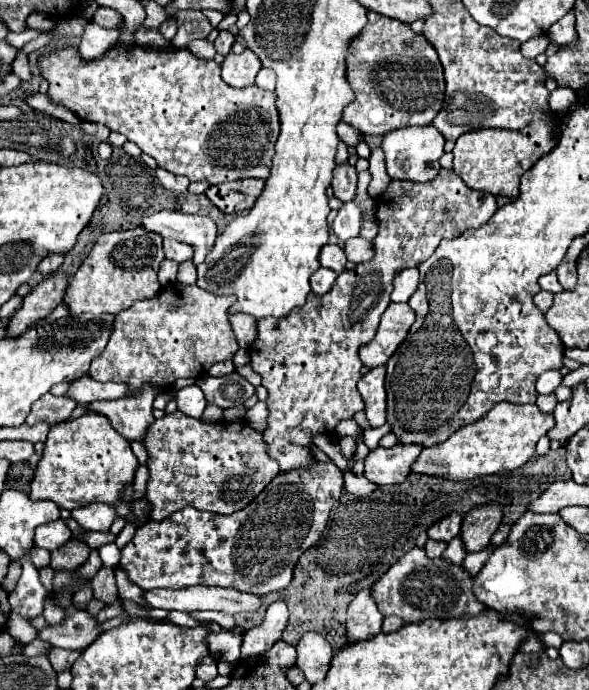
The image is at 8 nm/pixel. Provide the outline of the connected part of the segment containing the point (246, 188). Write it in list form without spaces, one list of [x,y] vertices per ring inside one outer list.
[[[246,179],[246,181],[230,181],[222,185],[212,185],[206,191],[206,197],[224,213],[248,211],[264,191],[262,179]]]

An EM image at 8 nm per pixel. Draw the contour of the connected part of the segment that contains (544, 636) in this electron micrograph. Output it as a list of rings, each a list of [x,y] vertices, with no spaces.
[[[554,631],[540,633],[540,635],[536,635],[536,637],[542,641],[544,649],[548,649],[548,647],[556,647],[556,649],[560,649],[560,645],[562,645],[562,637],[560,637],[558,633],[554,633]]]

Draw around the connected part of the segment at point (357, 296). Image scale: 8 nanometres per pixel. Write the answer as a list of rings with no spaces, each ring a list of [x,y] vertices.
[[[440,169],[438,177],[432,179],[430,183],[410,183],[410,181],[392,181],[386,189],[384,195],[378,199],[378,235],[374,239],[376,255],[366,261],[356,265],[352,271],[346,271],[338,275],[332,291],[326,295],[314,295],[310,293],[308,301],[304,307],[296,309],[294,313],[288,313],[282,319],[274,317],[264,317],[258,321],[258,337],[250,345],[250,365],[252,369],[262,377],[262,385],[268,389],[268,427],[262,433],[264,441],[268,445],[268,453],[274,461],[278,461],[280,471],[290,471],[290,469],[302,469],[310,467],[316,457],[310,451],[314,445],[316,435],[328,435],[334,439],[334,429],[338,421],[344,419],[354,419],[358,411],[364,411],[364,401],[356,389],[358,379],[362,377],[362,361],[358,357],[360,347],[370,341],[378,329],[380,315],[390,303],[390,293],[392,293],[392,281],[394,277],[406,269],[406,267],[418,267],[422,261],[426,261],[438,243],[446,237],[458,237],[468,229],[482,227],[498,209],[496,207],[496,197],[490,193],[474,191],[468,189],[468,185],[454,173]]]

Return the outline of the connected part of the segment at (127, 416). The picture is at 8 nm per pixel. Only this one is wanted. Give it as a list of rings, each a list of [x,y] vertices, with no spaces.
[[[142,385],[142,389],[132,397],[116,400],[94,401],[92,411],[102,413],[110,419],[112,427],[128,441],[144,441],[150,425],[154,423],[152,403],[158,395],[154,385]]]

